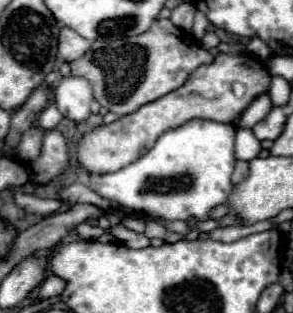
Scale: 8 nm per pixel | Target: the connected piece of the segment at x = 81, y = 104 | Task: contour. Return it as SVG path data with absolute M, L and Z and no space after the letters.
M62 77L58 87L54 89L54 101L58 111L80 123L90 117L90 101L92 101L92 85L84 77Z

